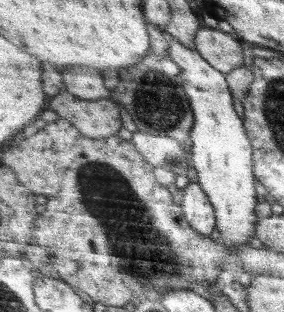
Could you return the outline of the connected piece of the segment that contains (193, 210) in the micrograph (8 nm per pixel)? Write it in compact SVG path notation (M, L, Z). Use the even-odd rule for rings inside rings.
M197 180L189 183L184 191L186 194L183 206L187 219L197 231L203 235L211 235L215 229L218 229L218 211L213 207L206 189Z

